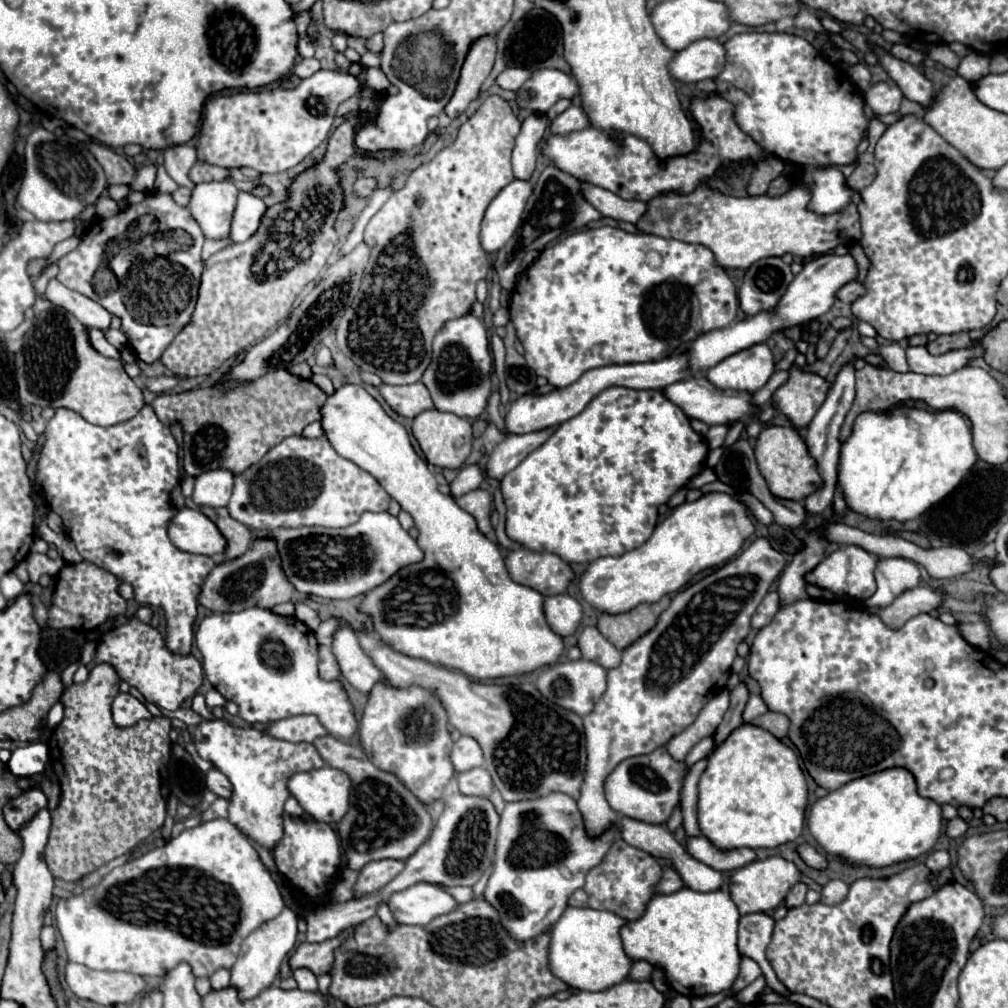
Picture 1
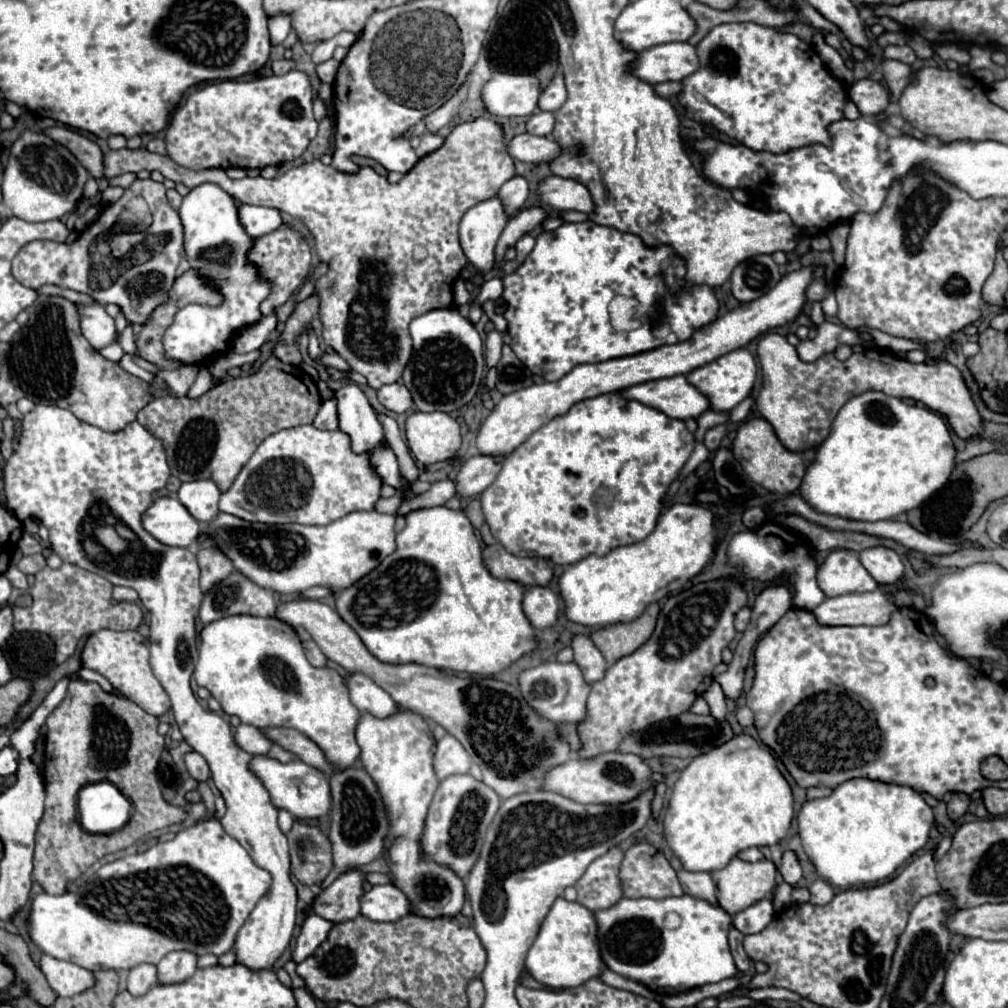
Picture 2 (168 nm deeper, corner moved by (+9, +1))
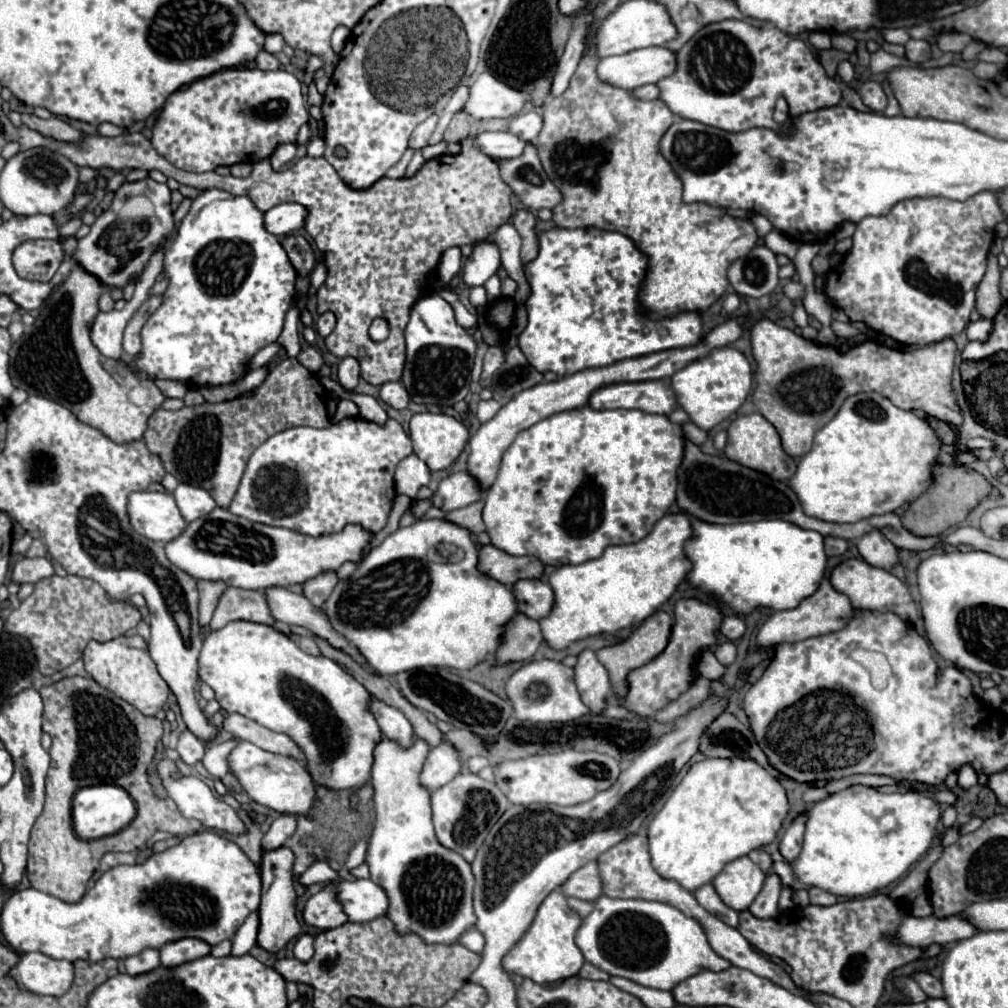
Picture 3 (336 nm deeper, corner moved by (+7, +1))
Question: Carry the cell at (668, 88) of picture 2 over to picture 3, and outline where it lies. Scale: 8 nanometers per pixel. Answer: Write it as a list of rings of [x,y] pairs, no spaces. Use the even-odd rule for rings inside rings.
[[[643,85],[643,87],[637,87],[631,91],[631,95],[635,99],[641,99],[641,101],[649,101],[649,99],[657,99],[659,97],[659,89],[655,85]]]

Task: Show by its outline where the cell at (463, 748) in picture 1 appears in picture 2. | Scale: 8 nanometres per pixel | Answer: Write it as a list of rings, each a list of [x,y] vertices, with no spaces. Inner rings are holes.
[[[445,735],[443,739],[437,741],[433,765],[435,765],[437,777],[445,779],[449,775],[467,773],[471,767],[471,757],[467,755],[465,747],[453,735]]]

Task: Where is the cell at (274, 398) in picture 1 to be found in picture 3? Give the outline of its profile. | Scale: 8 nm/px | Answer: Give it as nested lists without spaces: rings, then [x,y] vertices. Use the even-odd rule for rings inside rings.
[[[285,359],[271,369],[253,397],[203,403],[195,409],[185,407],[179,413],[159,409],[145,431],[145,445],[161,459],[165,471],[177,477],[177,481],[209,491],[217,505],[227,509],[239,487],[249,455],[269,439],[269,435],[289,427],[329,427],[331,421],[325,403],[327,391],[317,375],[307,371],[297,359]]]

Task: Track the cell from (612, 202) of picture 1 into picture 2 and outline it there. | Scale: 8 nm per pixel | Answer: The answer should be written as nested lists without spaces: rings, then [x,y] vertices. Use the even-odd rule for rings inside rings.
[[[551,175],[539,185],[539,195],[541,195],[541,201],[555,211],[591,213],[595,209],[591,191],[587,191],[587,187],[583,187],[583,183],[575,179],[563,179],[563,177]]]

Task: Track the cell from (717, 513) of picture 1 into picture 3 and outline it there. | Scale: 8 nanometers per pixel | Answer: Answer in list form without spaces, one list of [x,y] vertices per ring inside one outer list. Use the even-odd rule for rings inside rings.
[[[685,513],[665,515],[653,531],[631,545],[609,545],[605,553],[581,565],[563,565],[549,575],[555,603],[547,617],[539,619],[543,639],[553,649],[565,649],[579,639],[615,633],[641,625],[677,589],[689,571],[683,543],[689,539],[689,517]]]

